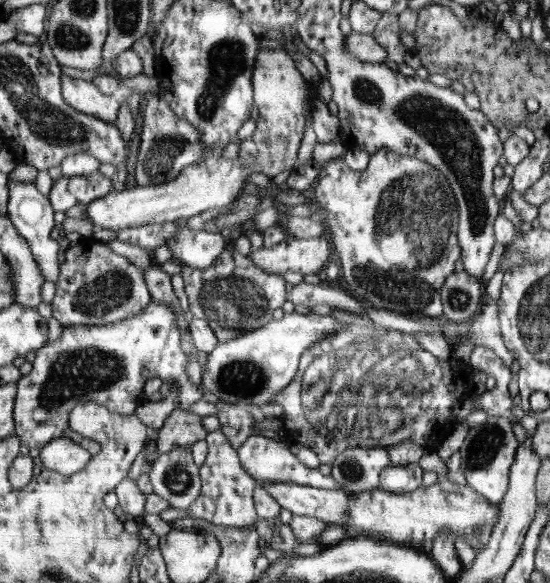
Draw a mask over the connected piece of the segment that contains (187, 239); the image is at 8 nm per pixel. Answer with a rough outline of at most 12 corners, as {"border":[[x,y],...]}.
{"border":[[182,227],[167,242],[173,258],[208,268],[227,249],[221,233]]}

